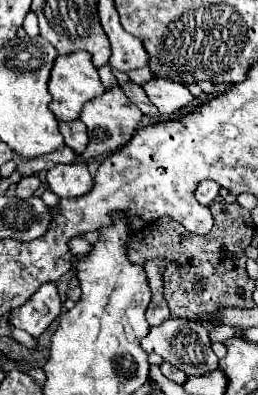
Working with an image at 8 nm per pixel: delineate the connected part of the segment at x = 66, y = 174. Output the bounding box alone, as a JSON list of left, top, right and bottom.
[47,163,93,197]

